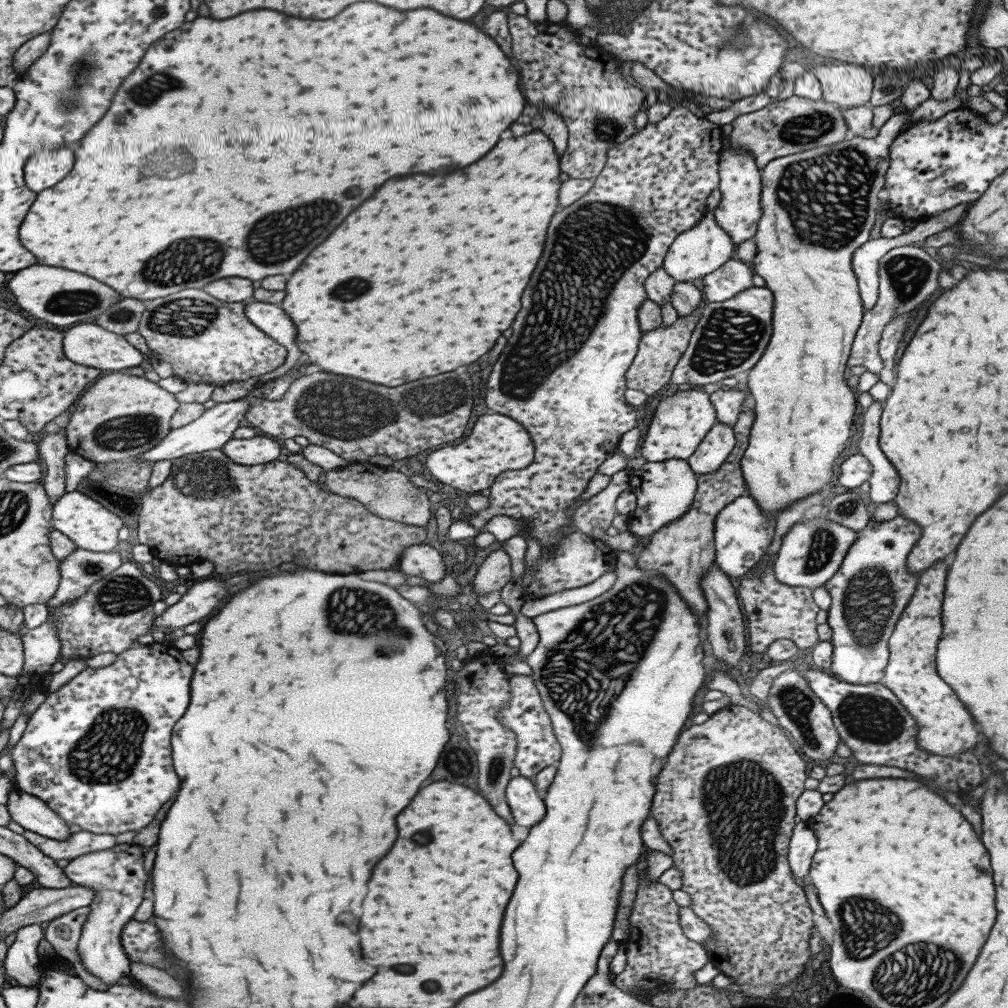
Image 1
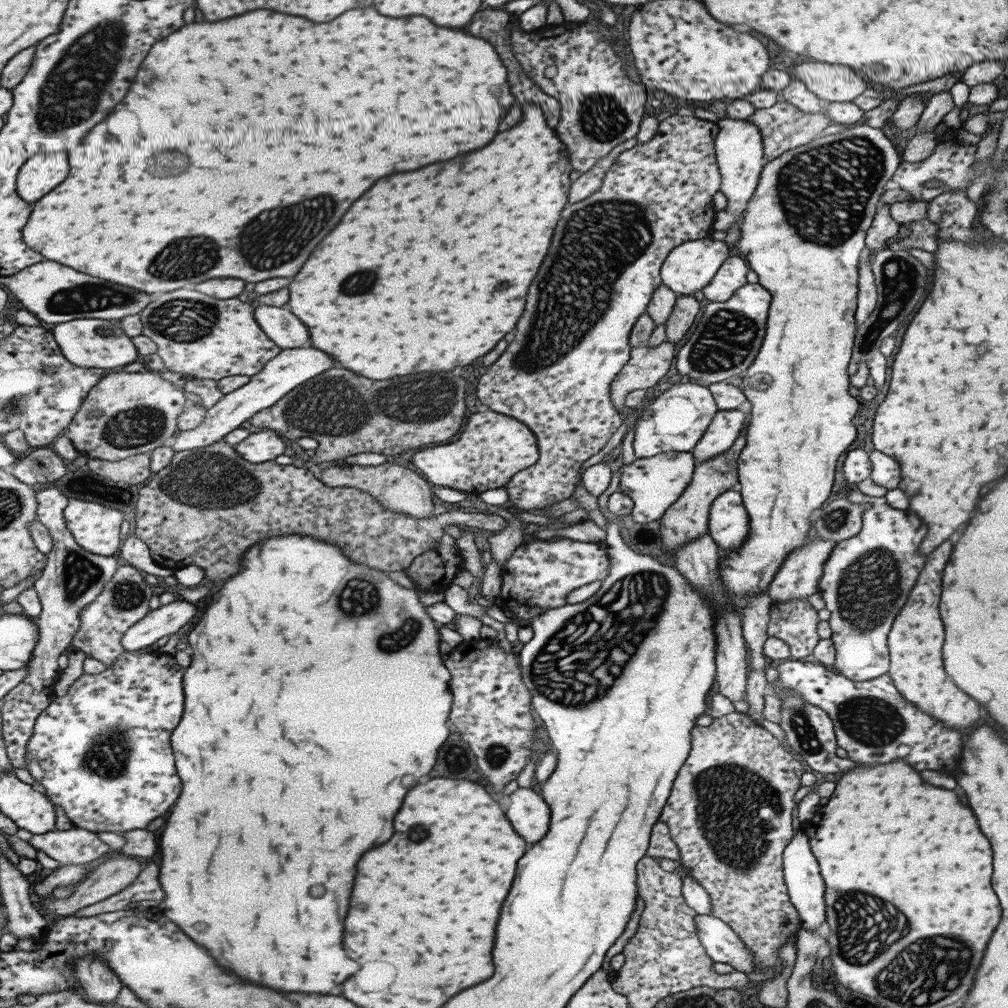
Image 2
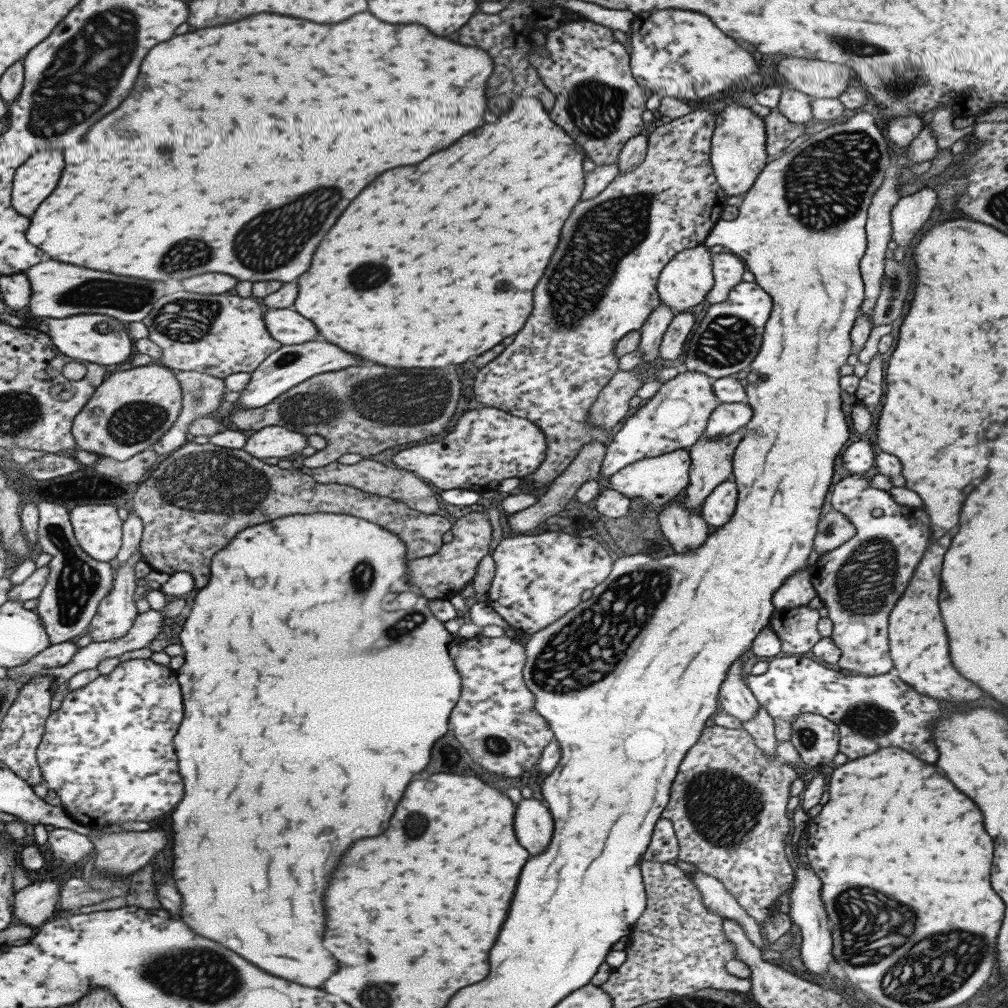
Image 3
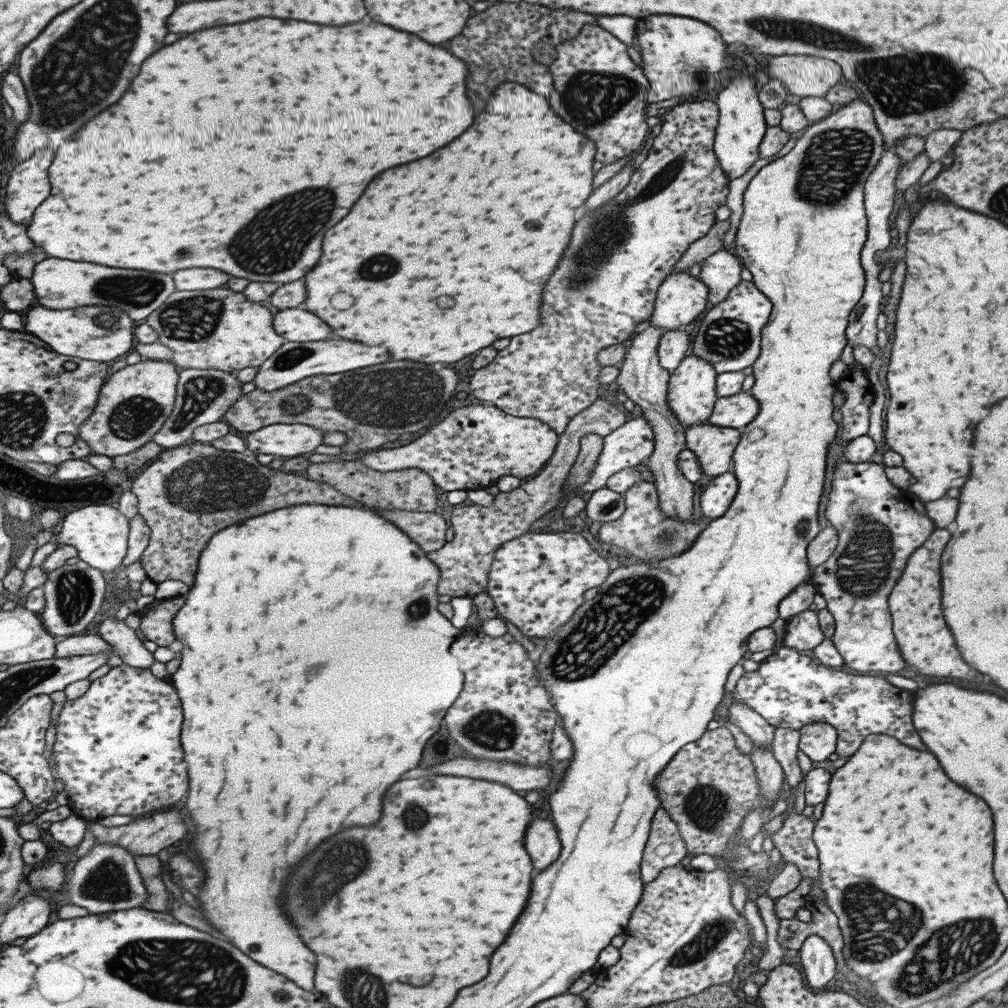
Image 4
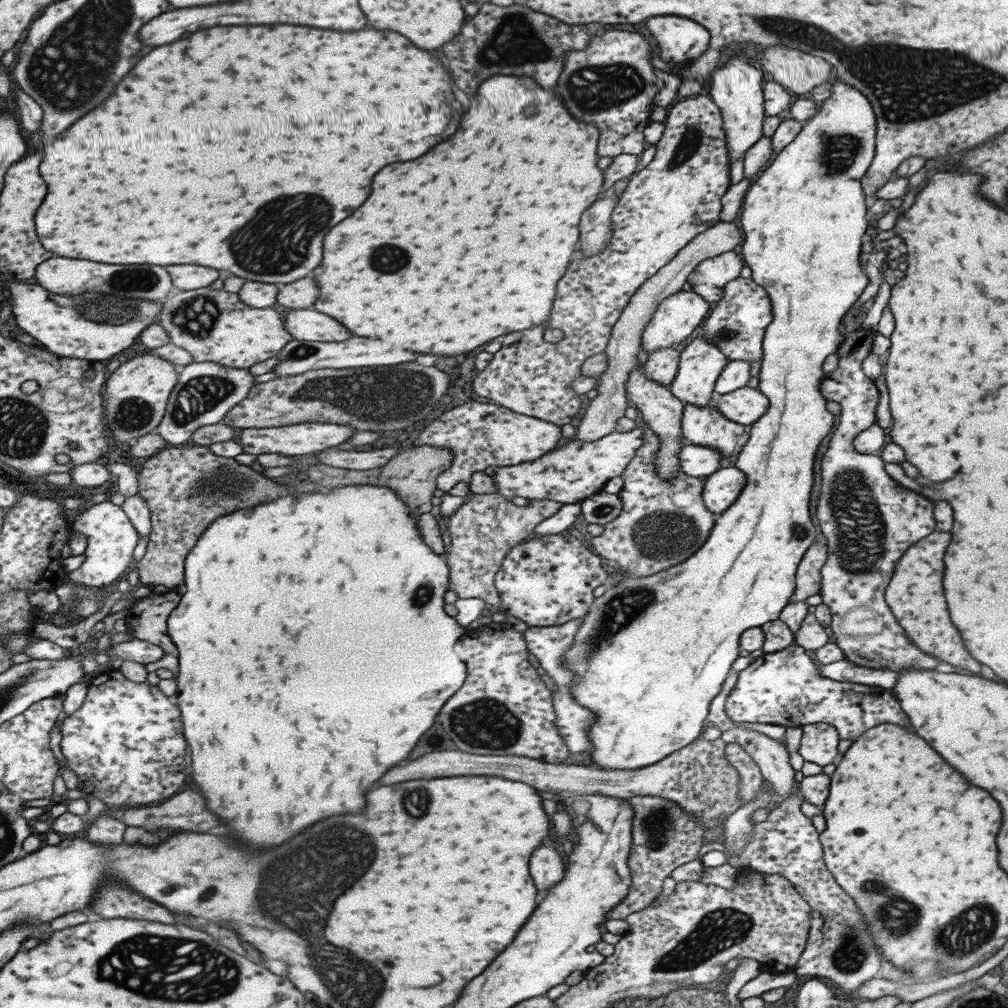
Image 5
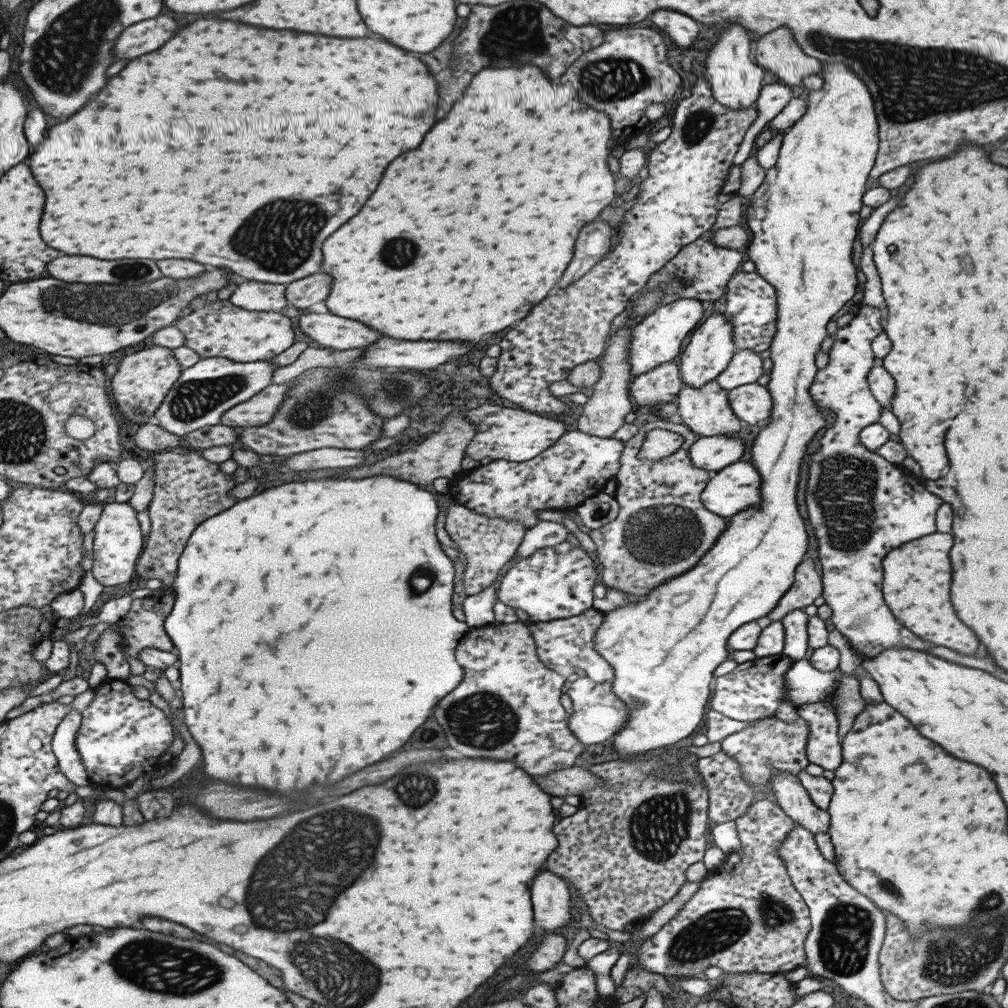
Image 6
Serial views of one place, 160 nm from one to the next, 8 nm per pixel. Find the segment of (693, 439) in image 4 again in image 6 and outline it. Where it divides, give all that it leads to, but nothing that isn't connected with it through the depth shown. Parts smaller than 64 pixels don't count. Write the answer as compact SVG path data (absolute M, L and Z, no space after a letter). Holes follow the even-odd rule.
M713 379L700 387L682 385L681 390L676 394L675 401L677 417L676 421L682 422L688 429L691 429L699 437L706 436L736 436L743 424L731 410L727 400L726 390L723 390L719 383Z

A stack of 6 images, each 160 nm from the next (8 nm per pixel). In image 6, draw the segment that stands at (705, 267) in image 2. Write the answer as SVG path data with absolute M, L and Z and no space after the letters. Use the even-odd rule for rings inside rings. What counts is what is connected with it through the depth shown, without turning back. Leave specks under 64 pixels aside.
M693 298L676 299L662 305L643 317L633 328L628 342L627 364L630 366L630 380L651 369L669 362L679 354L683 338L688 336L703 318L703 306Z

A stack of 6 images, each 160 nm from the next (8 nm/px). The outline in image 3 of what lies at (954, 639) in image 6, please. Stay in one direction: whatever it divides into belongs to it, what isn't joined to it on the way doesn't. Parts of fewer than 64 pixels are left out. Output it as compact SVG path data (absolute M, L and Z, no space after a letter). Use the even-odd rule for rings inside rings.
M943 533L941 538L930 541L913 569L911 580L891 607L888 614L888 649L893 671L907 686L939 702L961 706L965 702L977 700L981 696L981 690L963 676L959 676L959 672L951 666L947 652L947 636L937 608L937 594L941 586L941 558L949 546L949 540L951 534Z

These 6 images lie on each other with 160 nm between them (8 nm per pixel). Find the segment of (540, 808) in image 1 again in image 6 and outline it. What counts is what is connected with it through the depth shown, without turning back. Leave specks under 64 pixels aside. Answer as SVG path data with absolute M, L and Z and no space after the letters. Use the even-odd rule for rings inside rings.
M541 870L531 884L533 920L545 931L561 931L569 924L569 888L558 876Z

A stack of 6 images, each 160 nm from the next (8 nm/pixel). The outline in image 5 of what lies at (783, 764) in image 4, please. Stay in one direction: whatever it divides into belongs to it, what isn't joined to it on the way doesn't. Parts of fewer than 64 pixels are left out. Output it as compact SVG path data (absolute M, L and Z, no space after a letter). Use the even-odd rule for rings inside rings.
M794 771L794 777L794 794L769 811L764 821L755 823L752 839L742 849L726 854L726 862L739 870L748 868L750 871L780 874L791 883L795 892L810 906L811 923L806 946L790 970L801 976L829 978L844 992L855 995L861 984L878 974L880 952L873 946L864 916L824 865L819 833L813 828L812 820L803 816L799 808L803 798L798 784L804 776L801 771Z

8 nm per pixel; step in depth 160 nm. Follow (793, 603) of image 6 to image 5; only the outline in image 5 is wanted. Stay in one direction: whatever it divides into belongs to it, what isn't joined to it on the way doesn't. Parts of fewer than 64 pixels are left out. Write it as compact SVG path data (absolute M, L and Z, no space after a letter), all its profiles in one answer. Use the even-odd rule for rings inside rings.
M813 543L803 553L794 577L794 591L790 602L799 602L817 594L820 589L820 570L827 558L825 544Z

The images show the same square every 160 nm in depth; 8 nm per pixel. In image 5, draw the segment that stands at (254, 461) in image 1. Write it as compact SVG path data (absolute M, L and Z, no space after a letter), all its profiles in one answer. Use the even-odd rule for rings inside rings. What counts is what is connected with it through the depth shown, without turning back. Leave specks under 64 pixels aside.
M309 421L291 423L289 426L263 427L262 429L244 428L239 432L239 444L247 454L283 454L283 456L299 456L309 452L319 452L329 446L337 446L353 436L353 427L346 424L320 423Z

